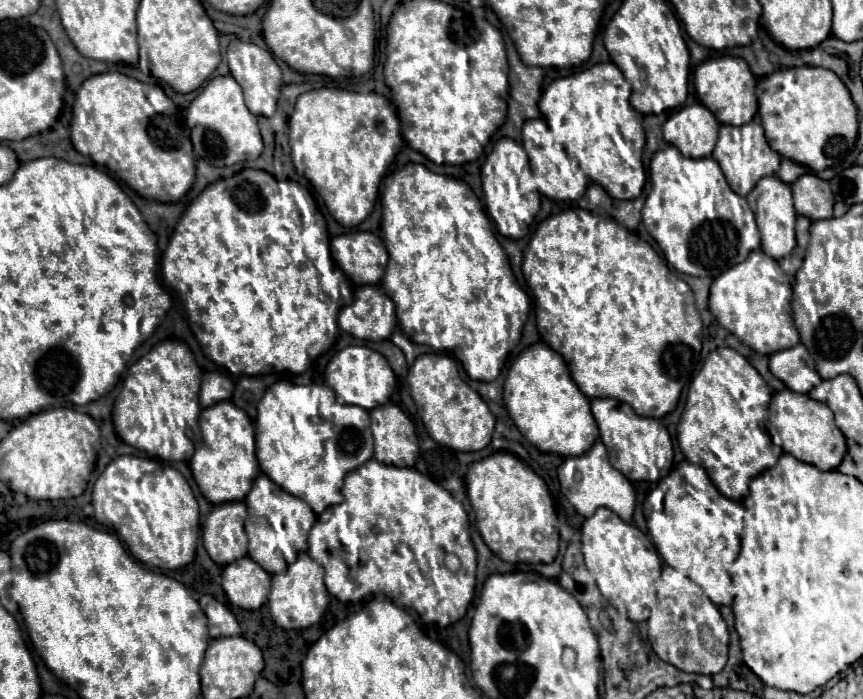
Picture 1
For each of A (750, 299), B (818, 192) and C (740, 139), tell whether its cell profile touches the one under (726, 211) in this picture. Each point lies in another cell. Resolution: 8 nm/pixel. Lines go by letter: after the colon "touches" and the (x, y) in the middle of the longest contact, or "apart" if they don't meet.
A: touches (736, 264)
B: apart
C: touches (726, 178)

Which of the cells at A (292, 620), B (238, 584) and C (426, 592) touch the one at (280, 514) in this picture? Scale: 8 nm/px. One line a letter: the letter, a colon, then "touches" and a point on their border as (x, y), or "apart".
A: touches (288, 563)
B: touches (260, 565)
C: touches (308, 533)

